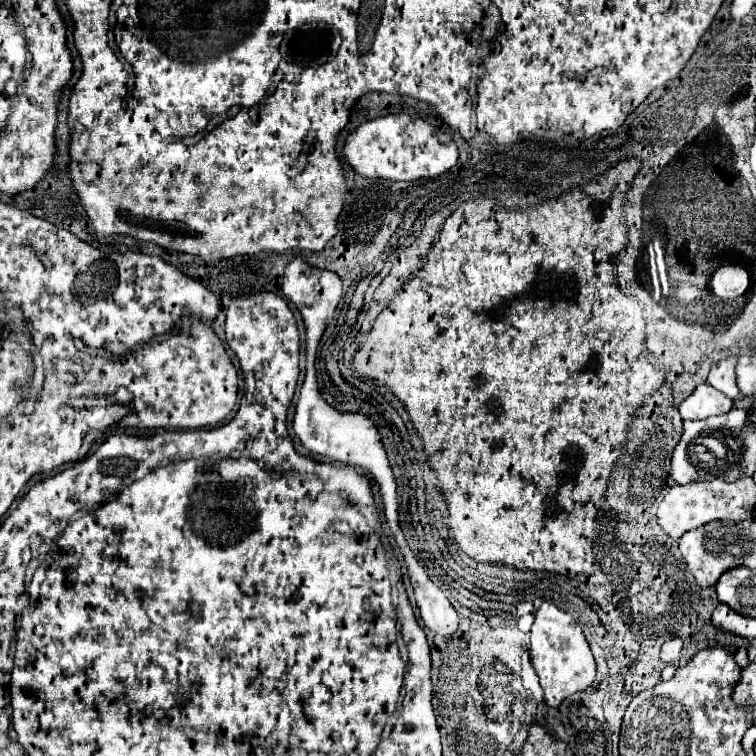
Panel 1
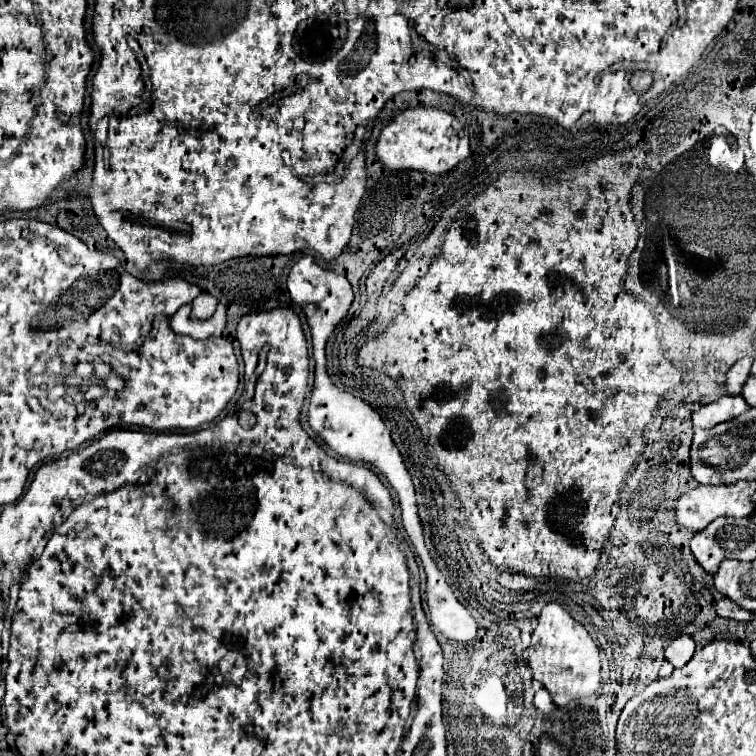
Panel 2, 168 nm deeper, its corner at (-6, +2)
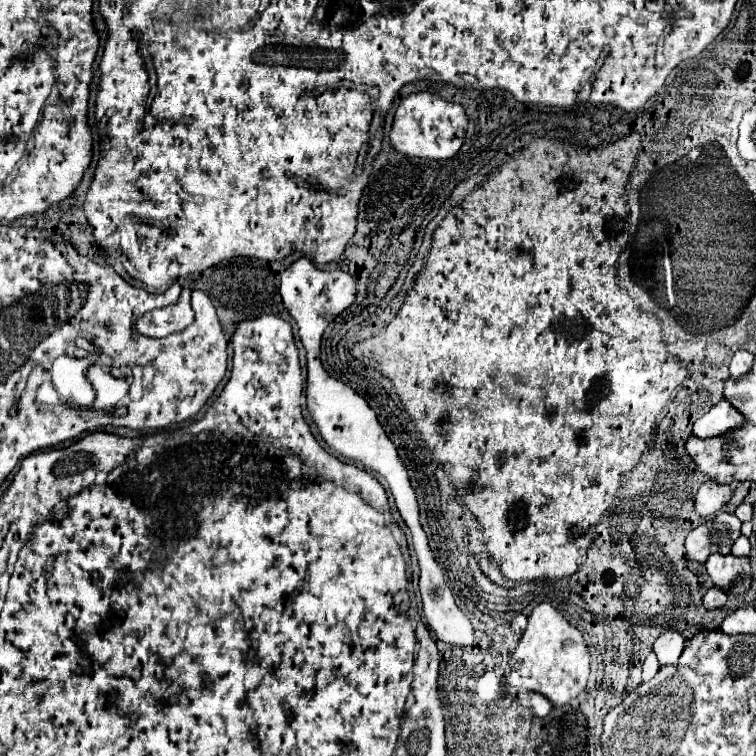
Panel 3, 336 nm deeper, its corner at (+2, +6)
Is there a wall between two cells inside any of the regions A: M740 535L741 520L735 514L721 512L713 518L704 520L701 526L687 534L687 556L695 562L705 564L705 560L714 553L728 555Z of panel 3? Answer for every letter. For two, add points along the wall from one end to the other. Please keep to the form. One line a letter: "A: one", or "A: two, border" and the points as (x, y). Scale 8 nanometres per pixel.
A: one

